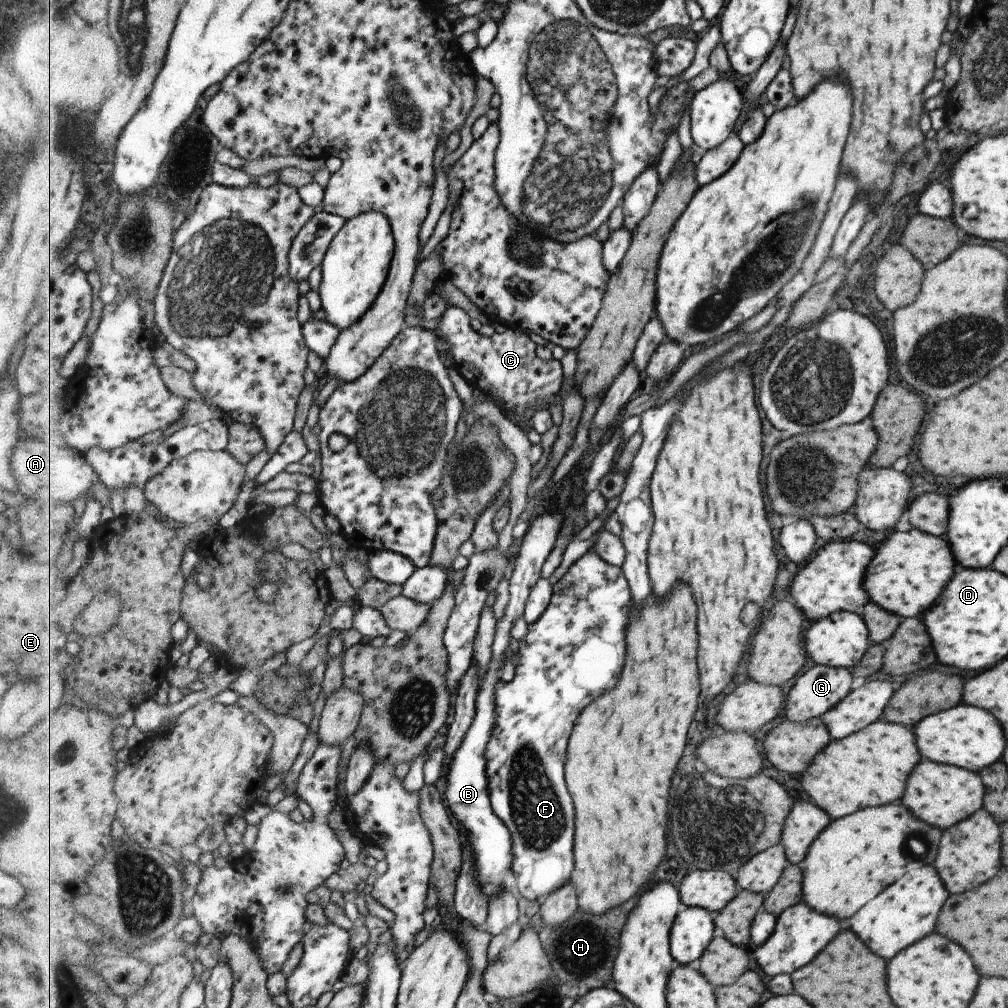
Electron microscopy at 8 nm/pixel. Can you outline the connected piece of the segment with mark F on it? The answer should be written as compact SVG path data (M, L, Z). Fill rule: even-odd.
M592 547L581 558L571 564L566 574L554 584L551 604L536 623L528 626L527 636L519 642L515 678L508 683L505 681L499 682L497 686L497 727L494 728L490 743L486 746L486 767L490 782L490 797L494 811L499 815L499 818L504 820L514 836L513 884L520 891L523 898L530 901L545 900L552 892L557 891L558 888L571 880L571 872L573 872L573 864L575 864L575 856L573 856L573 850L575 850L575 804L573 804L571 792L567 788L566 779L566 758L569 751L570 736L574 732L575 723L577 723L579 715L583 712L583 708L587 708L595 698L605 694L607 688L615 688L615 684L619 682L619 676L623 672L625 652L627 652L627 648L625 648L625 634L627 634L625 626L627 626L627 614L631 610L631 600L630 582L624 575L622 567L609 564Z

